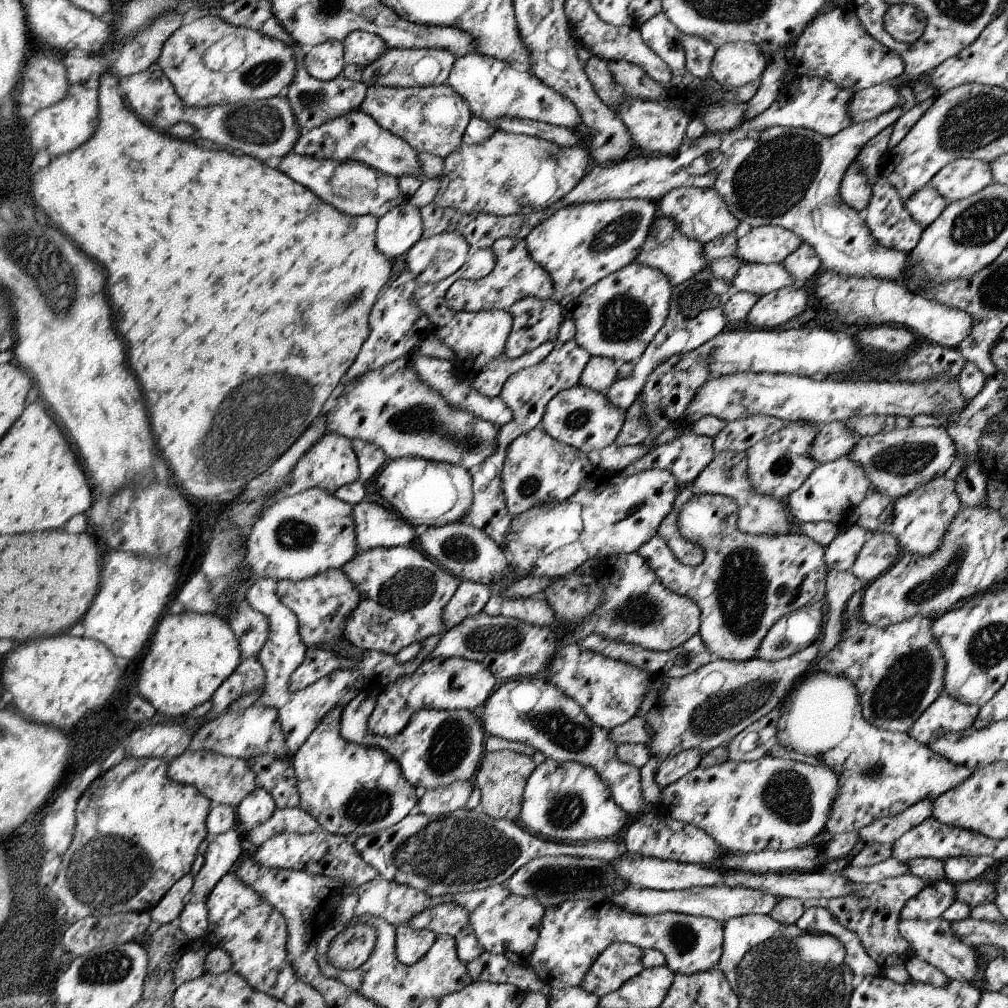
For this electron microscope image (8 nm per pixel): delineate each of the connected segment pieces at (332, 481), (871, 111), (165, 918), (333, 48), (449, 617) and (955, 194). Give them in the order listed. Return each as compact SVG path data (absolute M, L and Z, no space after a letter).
M326 432L326 434L314 443L309 451L299 458L294 470L289 476L289 484L282 489L277 489L275 497L289 497L299 492L319 488L328 492L334 492L344 485L350 485L359 480L359 459L355 453L354 442L337 432Z
M874 85L860 89L851 96L847 106L852 123L859 123L879 117L902 104L896 87Z
M192 875L183 876L172 886L163 900L150 911L152 921L158 922L159 925L165 925L180 916L193 887L193 878Z
M341 41L313 46L306 50L303 58L303 67L308 74L322 82L336 78L343 72L345 65Z
M464 581L444 610L443 624L448 627L446 631L482 611L492 594L494 592L488 585Z
M958 159L941 168L929 183L950 203L968 198L992 182L989 163L980 159Z

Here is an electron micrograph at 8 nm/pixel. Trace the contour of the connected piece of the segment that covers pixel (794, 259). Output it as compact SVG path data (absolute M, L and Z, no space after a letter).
M801 241L799 247L786 258L784 266L788 274L795 279L796 287L807 288L813 276L822 268L822 262L814 248Z

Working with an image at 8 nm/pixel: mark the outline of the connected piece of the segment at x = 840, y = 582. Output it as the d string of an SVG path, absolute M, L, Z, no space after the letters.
M830 569L827 572L826 598L827 625L824 625L824 638L818 664L832 648L840 641L840 634L844 629L844 614L848 599L856 592L863 591L870 583L861 581L852 571L840 572Z

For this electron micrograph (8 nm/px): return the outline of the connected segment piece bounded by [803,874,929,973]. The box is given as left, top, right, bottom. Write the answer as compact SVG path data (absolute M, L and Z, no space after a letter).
M900 875L891 879L884 879L878 883L852 883L854 890L847 895L825 899L808 899L803 905L808 907L826 907L848 930L858 935L859 941L866 952L884 970L890 966L898 966L914 956L912 947L900 934L898 923L900 911L907 900L915 897L926 885L928 880L923 880L916 875Z

